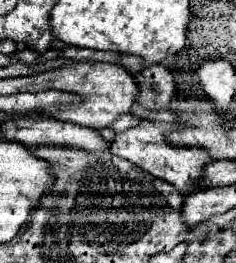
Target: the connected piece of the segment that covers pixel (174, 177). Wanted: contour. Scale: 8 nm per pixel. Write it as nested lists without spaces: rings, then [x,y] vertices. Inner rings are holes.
[[[142,120],[136,127],[130,127],[126,129],[124,133],[118,133],[110,145],[110,151],[118,157],[124,157],[128,161],[132,161],[134,165],[138,165],[140,169],[144,169],[146,173],[154,175],[154,177],[160,177],[168,183],[172,183],[182,195],[188,195],[192,191],[196,191],[198,187],[194,185],[194,181],[202,175],[202,167],[206,163],[210,163],[210,155],[206,149],[198,149],[198,147],[172,147],[164,135],[168,131],[174,131],[178,129],[178,125],[174,123],[158,123],[158,121],[152,121],[149,125],[149,121]]]

